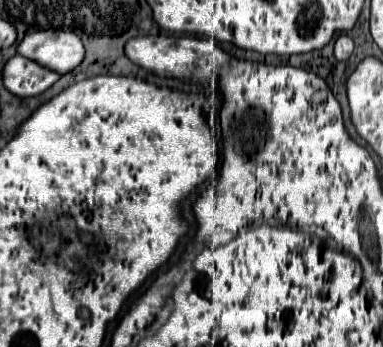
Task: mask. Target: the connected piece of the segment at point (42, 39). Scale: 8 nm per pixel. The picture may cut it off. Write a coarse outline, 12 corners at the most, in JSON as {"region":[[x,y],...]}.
{"region":[[39,30],[19,54],[59,74],[83,62],[73,32]]}

